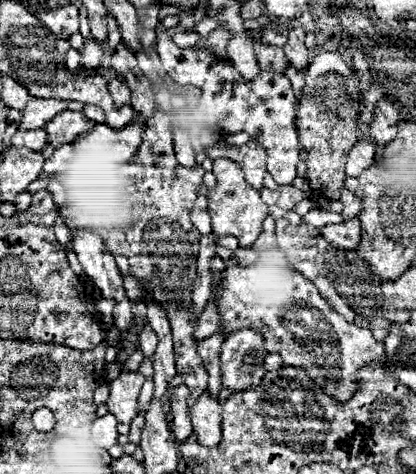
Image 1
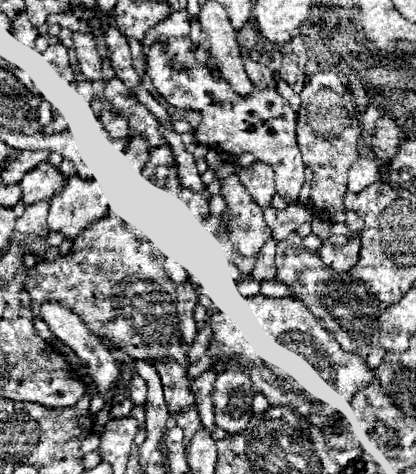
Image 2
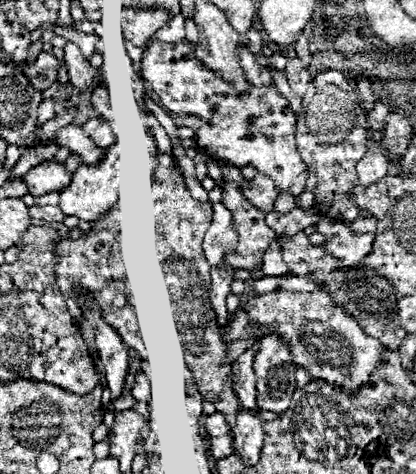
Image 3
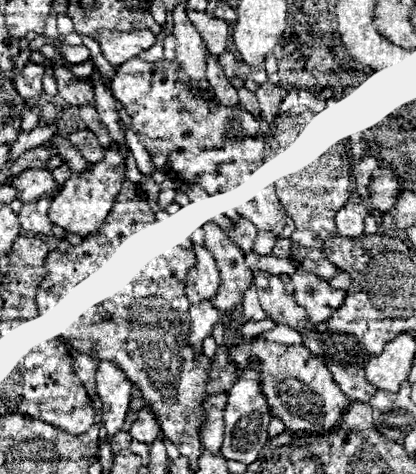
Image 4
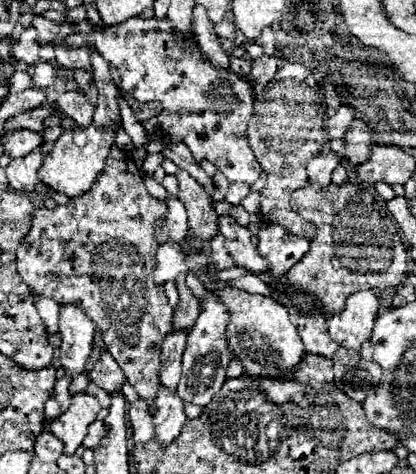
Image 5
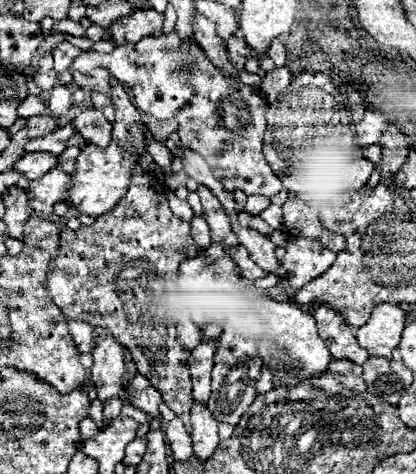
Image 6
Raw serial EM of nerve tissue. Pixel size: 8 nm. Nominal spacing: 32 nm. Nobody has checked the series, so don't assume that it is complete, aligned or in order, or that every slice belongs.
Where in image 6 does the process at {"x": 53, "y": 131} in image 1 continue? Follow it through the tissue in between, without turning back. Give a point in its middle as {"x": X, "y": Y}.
{"x": 33, "y": 166}

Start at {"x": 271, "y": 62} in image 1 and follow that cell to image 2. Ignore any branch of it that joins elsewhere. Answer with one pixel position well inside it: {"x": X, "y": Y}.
{"x": 260, "y": 76}

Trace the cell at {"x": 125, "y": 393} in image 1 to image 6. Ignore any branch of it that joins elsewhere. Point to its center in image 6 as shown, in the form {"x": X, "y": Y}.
{"x": 108, "y": 449}

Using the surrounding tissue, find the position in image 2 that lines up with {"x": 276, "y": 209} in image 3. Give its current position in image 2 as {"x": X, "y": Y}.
{"x": 276, "y": 203}

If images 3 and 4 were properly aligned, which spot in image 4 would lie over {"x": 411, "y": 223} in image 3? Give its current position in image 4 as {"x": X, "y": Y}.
{"x": 385, "y": 283}

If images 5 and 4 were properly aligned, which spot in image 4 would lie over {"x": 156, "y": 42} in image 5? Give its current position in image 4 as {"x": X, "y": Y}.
{"x": 165, "y": 80}

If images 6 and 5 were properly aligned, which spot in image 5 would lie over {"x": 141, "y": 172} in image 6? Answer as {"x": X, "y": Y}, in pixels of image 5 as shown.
{"x": 119, "y": 154}

